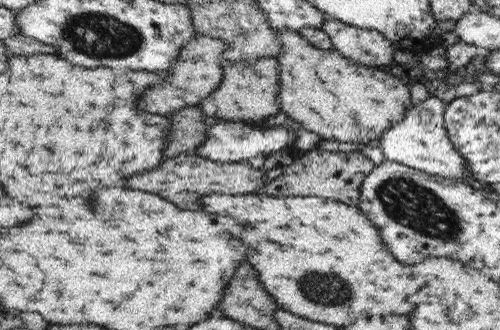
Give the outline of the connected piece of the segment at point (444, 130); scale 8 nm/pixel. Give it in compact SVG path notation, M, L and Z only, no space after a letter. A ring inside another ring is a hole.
M428 97L421 104L413 105L408 109L402 122L387 130L376 145L383 152L385 160L399 162L414 167L416 170L425 171L426 174L436 174L454 181L463 178L467 180L468 185L482 189L483 182L474 178L466 168L466 159L453 146L453 142L449 138L448 128L445 126L446 108L448 106L440 98Z

